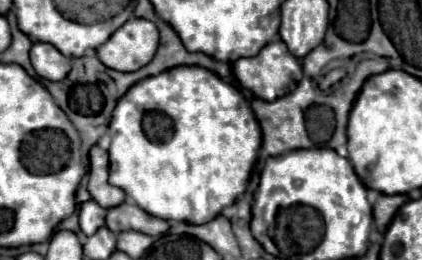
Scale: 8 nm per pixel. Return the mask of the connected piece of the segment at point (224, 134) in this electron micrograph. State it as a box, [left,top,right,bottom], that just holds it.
[109,66,262,224]

